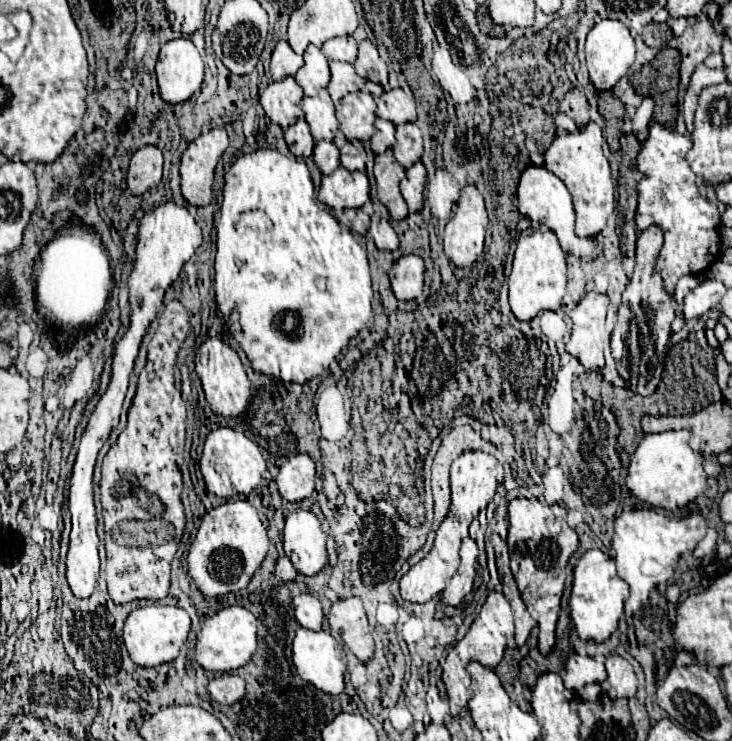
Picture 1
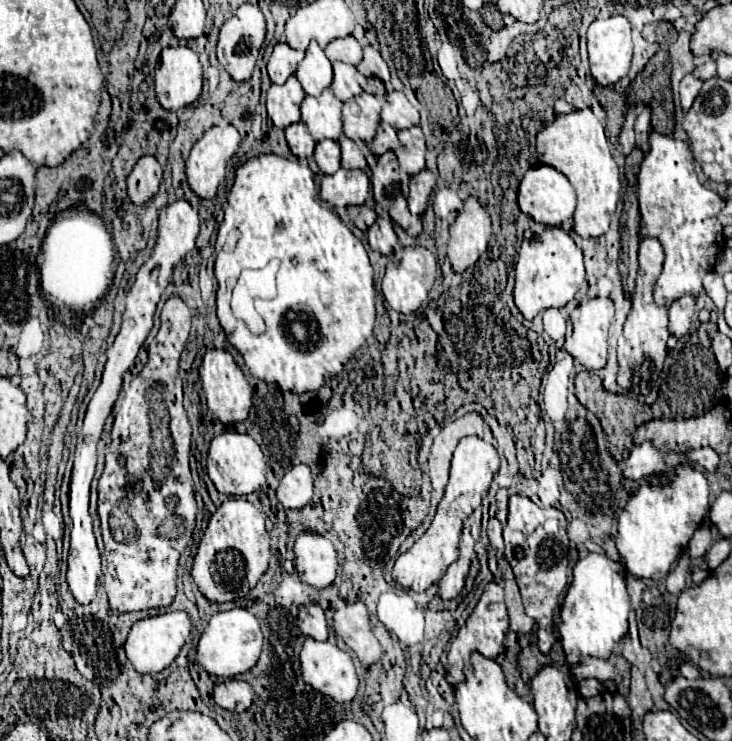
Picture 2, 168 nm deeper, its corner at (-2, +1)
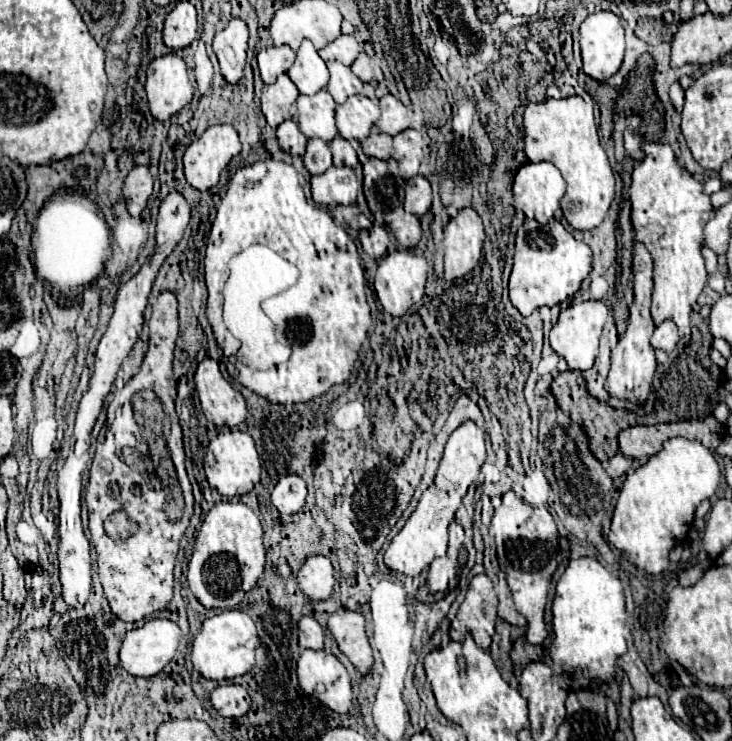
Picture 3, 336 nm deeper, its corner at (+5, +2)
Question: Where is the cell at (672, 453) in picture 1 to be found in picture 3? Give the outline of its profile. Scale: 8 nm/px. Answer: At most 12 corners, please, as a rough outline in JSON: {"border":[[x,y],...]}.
{"border":[[615,454],[609,460],[607,474],[623,476],[631,468],[629,458]]}

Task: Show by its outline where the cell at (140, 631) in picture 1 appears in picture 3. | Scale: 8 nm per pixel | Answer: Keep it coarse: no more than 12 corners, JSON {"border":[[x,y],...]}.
{"border":[[149,620],[127,632],[121,666],[151,678],[175,656],[181,630]]}

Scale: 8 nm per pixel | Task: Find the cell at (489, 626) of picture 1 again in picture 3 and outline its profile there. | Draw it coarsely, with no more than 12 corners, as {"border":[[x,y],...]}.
{"border":[[487,574],[473,576],[451,640],[468,632],[489,648],[497,596]]}

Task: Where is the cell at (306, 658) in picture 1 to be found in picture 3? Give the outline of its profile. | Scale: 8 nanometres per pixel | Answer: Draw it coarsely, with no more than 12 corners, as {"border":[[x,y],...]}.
{"border":[[303,650],[301,688],[337,714],[353,692],[345,666],[323,650]]}

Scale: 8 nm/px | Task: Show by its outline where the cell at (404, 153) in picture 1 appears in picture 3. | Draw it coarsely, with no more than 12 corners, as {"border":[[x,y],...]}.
{"border":[[421,134],[393,136],[393,158],[401,178],[417,176],[423,158]]}

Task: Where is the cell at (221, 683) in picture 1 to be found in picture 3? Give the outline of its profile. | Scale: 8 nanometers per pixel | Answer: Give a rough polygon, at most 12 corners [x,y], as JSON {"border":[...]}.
{"border":[[227,684],[211,692],[211,704],[225,718],[249,712],[243,686]]}

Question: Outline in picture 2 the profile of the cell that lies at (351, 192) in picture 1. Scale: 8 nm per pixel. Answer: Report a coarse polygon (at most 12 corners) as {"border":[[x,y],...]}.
{"border":[[360,169],[324,175],[320,197],[330,207],[364,205],[370,179]]}

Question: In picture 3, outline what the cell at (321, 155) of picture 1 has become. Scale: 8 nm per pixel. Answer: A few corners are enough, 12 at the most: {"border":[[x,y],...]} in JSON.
{"border":[[307,142],[303,164],[309,174],[323,174],[333,166],[327,142]]}

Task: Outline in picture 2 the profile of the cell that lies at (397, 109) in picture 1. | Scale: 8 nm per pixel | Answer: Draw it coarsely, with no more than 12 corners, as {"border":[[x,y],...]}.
{"border":[[400,91],[386,95],[380,117],[396,131],[418,125],[418,111]]}

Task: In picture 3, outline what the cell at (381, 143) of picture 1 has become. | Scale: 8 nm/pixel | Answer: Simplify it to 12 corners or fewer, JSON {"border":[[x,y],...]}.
{"border":[[377,128],[361,142],[367,156],[389,160],[393,138]]}

